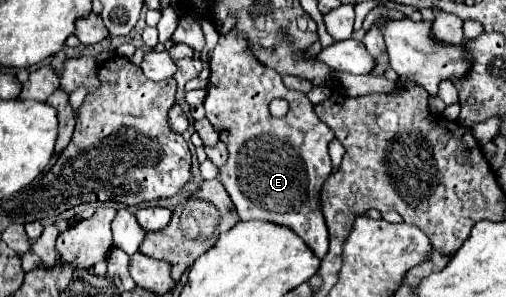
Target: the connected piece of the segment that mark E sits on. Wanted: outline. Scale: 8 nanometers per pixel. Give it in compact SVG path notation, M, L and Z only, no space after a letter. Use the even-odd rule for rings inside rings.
M235 29L221 35L213 55L211 55L211 79L207 85L207 99L205 99L205 111L207 119L213 123L215 131L219 133L219 139L229 149L229 161L221 167L221 183L225 185L241 221L269 221L277 225L285 225L293 229L315 253L319 261L327 255L329 247L329 235L325 227L325 219L321 213L321 201L319 191L325 179L331 175L331 159L327 153L327 145L335 139L333 131L323 125L323 121L313 113L313 105L307 99L305 93L293 91L285 87L279 73L273 69L263 67L247 49L247 41L241 33ZM281 97L289 101L289 113L281 119L275 119L269 113L269 103Z

